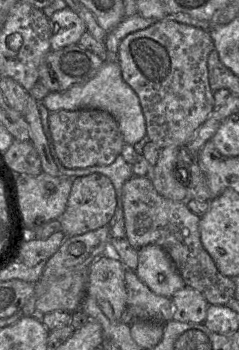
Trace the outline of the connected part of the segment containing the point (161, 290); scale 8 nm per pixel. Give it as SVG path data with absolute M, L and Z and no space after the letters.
M147 245L138 250L138 278L155 294L171 298L184 288L180 273L168 254L158 245Z

